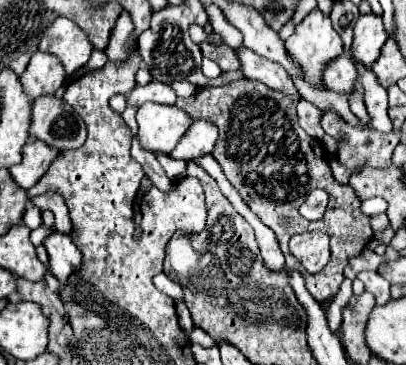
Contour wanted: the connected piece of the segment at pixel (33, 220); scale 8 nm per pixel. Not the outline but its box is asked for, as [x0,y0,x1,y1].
[24,205,42,229]

